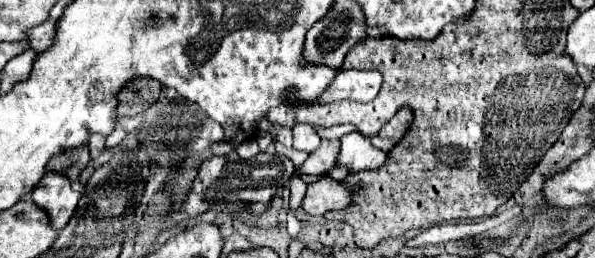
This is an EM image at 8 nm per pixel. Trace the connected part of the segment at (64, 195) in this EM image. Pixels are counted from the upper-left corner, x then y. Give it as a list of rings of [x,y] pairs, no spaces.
[[[50,171],[40,179],[40,185],[36,185],[32,193],[32,201],[48,213],[54,229],[66,227],[78,205],[78,199],[80,191],[72,189],[70,179],[64,177],[62,173]]]

